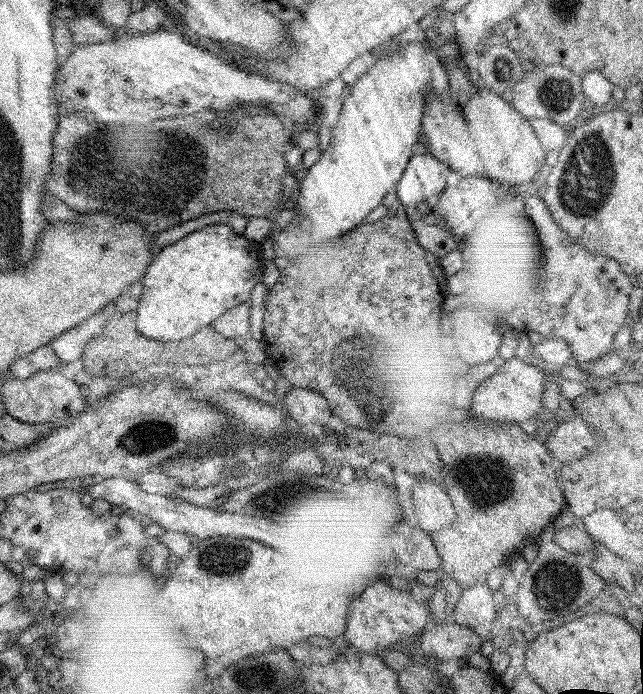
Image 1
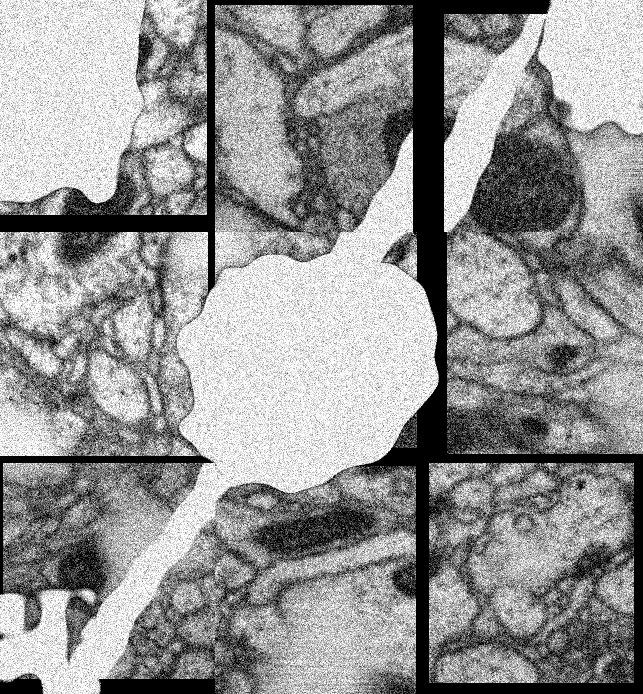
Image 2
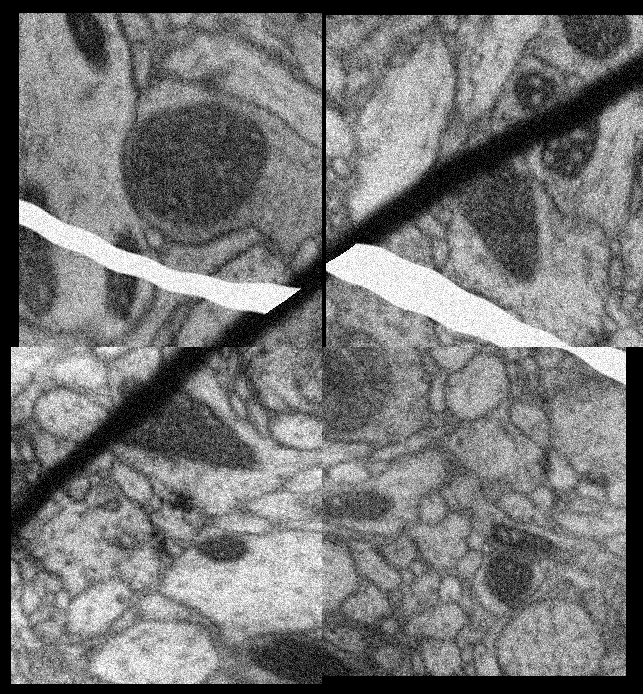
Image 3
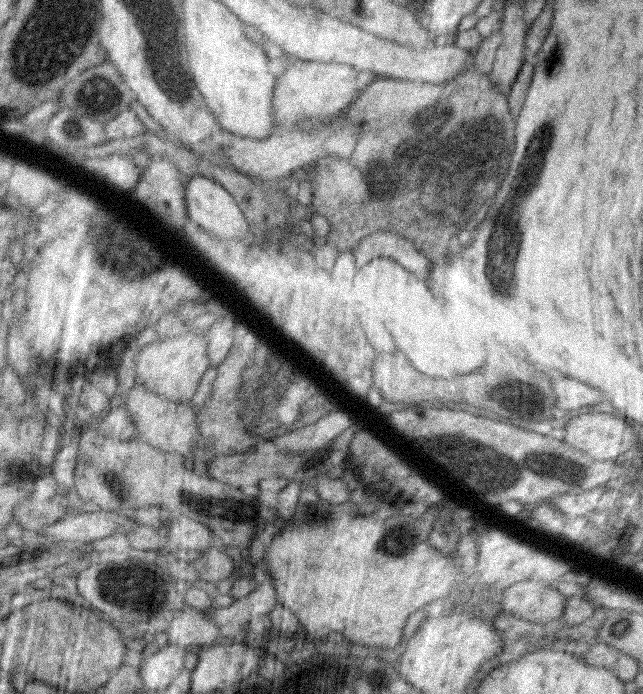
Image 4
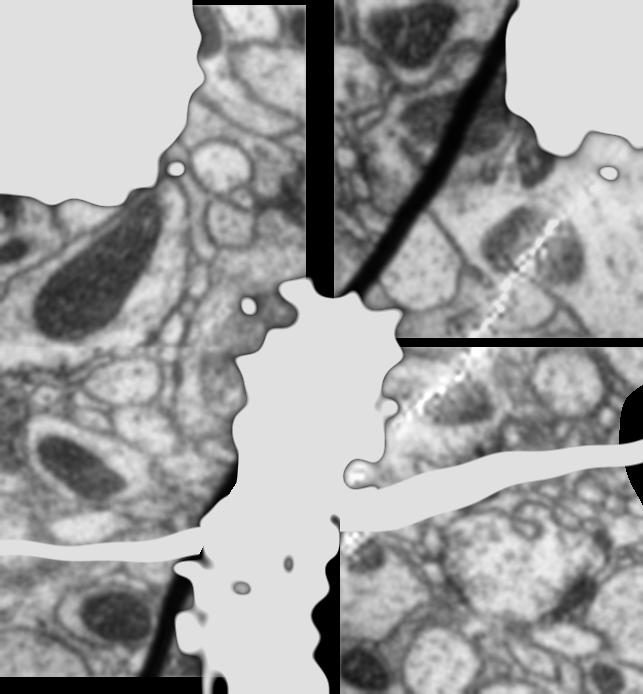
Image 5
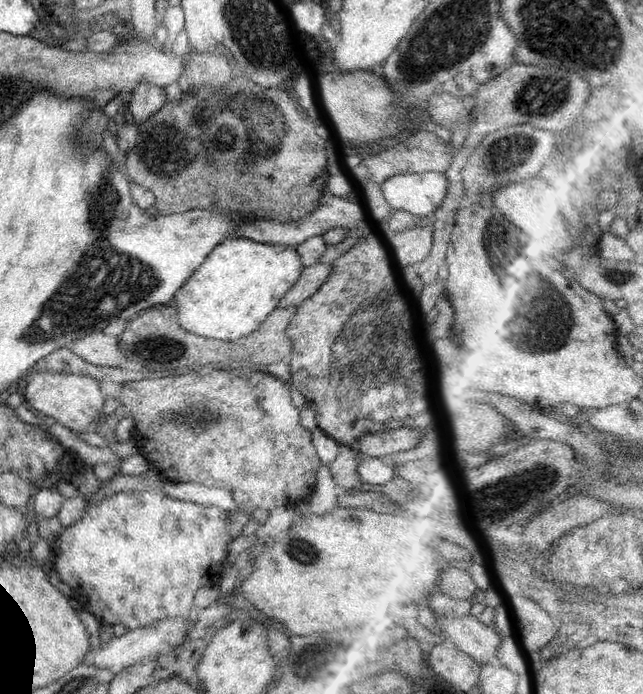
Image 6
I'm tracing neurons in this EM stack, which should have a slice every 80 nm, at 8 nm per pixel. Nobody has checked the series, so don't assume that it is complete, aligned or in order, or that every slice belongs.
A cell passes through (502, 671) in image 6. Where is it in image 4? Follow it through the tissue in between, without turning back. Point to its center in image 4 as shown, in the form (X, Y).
(159, 673)

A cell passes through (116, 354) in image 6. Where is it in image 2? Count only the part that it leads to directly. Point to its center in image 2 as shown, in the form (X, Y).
(629, 350)

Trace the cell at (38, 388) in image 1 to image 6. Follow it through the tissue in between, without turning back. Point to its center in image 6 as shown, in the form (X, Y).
(71, 399)

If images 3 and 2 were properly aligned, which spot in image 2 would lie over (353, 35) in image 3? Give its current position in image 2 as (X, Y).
(283, 9)

